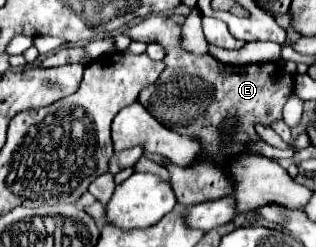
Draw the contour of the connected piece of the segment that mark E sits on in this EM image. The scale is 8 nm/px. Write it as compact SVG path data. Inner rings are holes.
M149 16L123 34L139 42L161 42L167 52L161 78L141 90L139 104L165 128L201 142L199 156L191 166L181 168L173 162L167 164L177 202L191 206L233 194L233 178L229 178L227 172L229 160L249 154L251 150L247 144L261 140L255 132L257 124L271 126L275 120L283 118L281 112L293 94L295 78L275 62L227 66L211 56L195 56L181 46L181 26L169 16Z

